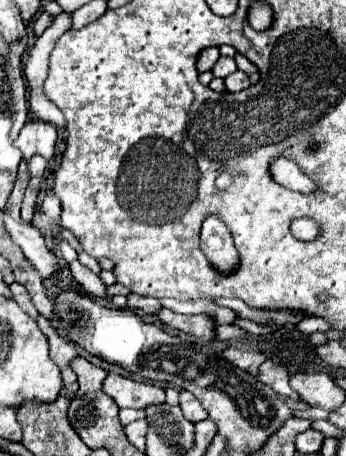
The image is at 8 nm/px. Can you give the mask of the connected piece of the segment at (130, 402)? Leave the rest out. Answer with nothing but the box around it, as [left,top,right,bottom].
[102,373,164,409]

